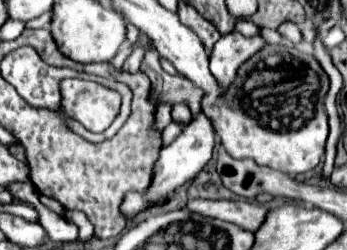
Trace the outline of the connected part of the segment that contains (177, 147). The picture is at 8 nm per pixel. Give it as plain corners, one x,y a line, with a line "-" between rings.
198,112
192,116
190,124
184,126
182,134
170,144
164,146
160,150
160,158
154,166
154,178
152,184
146,192
130,192
126,194
124,202
122,202
122,212
130,218
146,212
148,208
154,206
154,202
158,202
160,198
168,198
172,192
176,192
184,182
192,180
212,158
212,150
214,150
214,126
210,122
210,118
204,112

